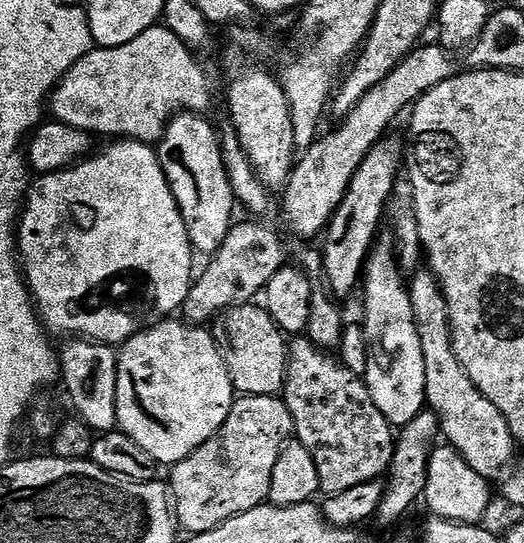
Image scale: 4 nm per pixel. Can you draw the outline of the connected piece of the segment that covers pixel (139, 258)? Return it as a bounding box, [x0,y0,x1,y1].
[18,139,194,345]

